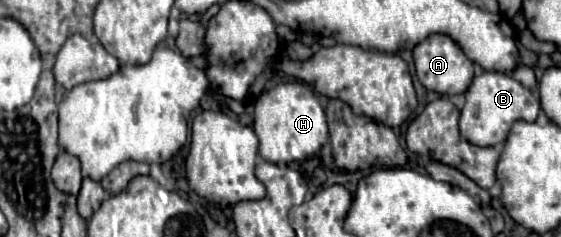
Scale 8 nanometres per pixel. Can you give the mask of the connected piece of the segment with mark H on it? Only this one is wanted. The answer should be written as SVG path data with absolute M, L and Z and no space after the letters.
M302 82L278 84L260 94L254 106L254 132L260 140L260 156L268 162L306 160L328 142L326 114L314 92Z

